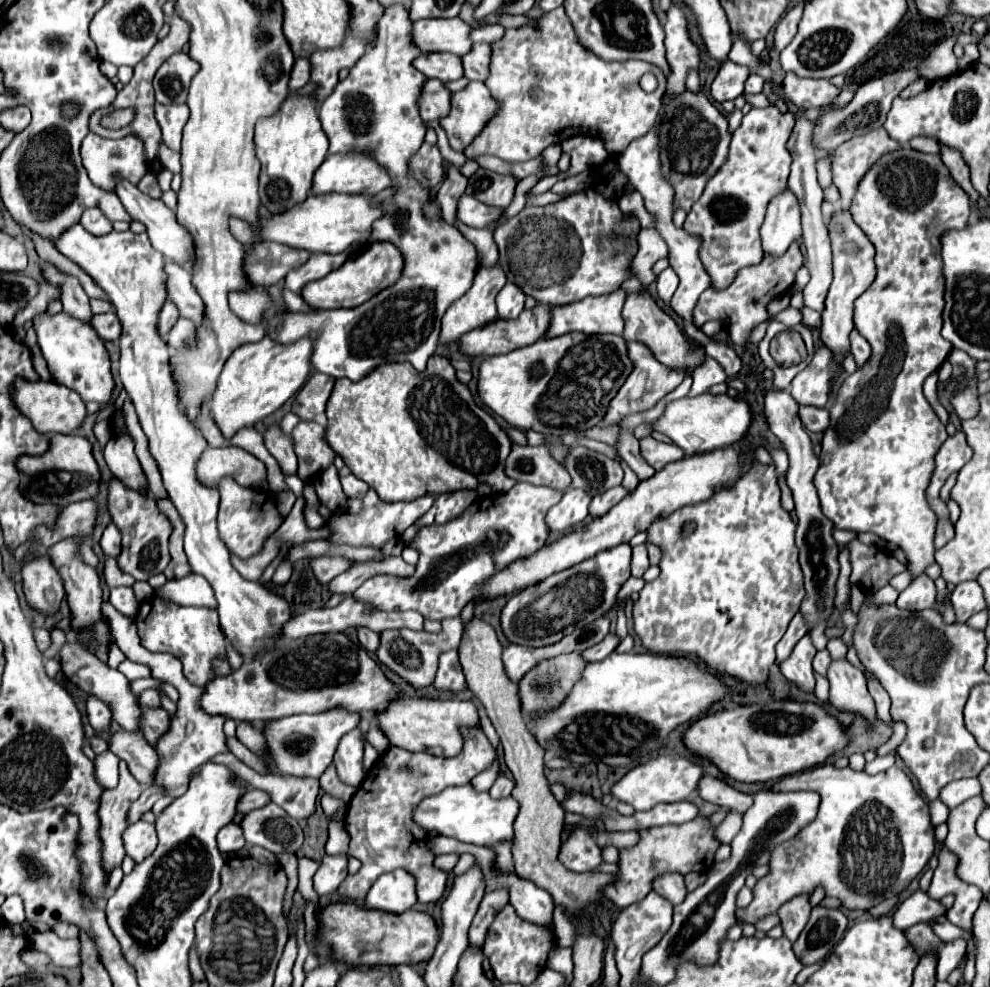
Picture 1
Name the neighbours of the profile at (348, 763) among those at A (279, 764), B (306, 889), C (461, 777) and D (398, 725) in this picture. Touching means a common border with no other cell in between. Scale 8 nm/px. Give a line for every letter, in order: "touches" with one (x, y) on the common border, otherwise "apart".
A: touches (339, 741)
B: apart
C: touches (361, 781)
D: apart

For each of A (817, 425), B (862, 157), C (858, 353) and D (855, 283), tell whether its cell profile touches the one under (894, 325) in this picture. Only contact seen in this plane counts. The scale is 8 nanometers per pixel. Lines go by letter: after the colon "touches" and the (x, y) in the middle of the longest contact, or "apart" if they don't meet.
A: touches (829, 418)
B: touches (868, 172)
C: touches (868, 343)
D: touches (873, 262)

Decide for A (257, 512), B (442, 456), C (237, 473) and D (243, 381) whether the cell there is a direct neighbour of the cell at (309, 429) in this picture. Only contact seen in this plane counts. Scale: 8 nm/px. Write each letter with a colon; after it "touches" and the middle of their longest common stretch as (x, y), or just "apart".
A: apart
B: touches (327, 443)
C: apart
D: apart

